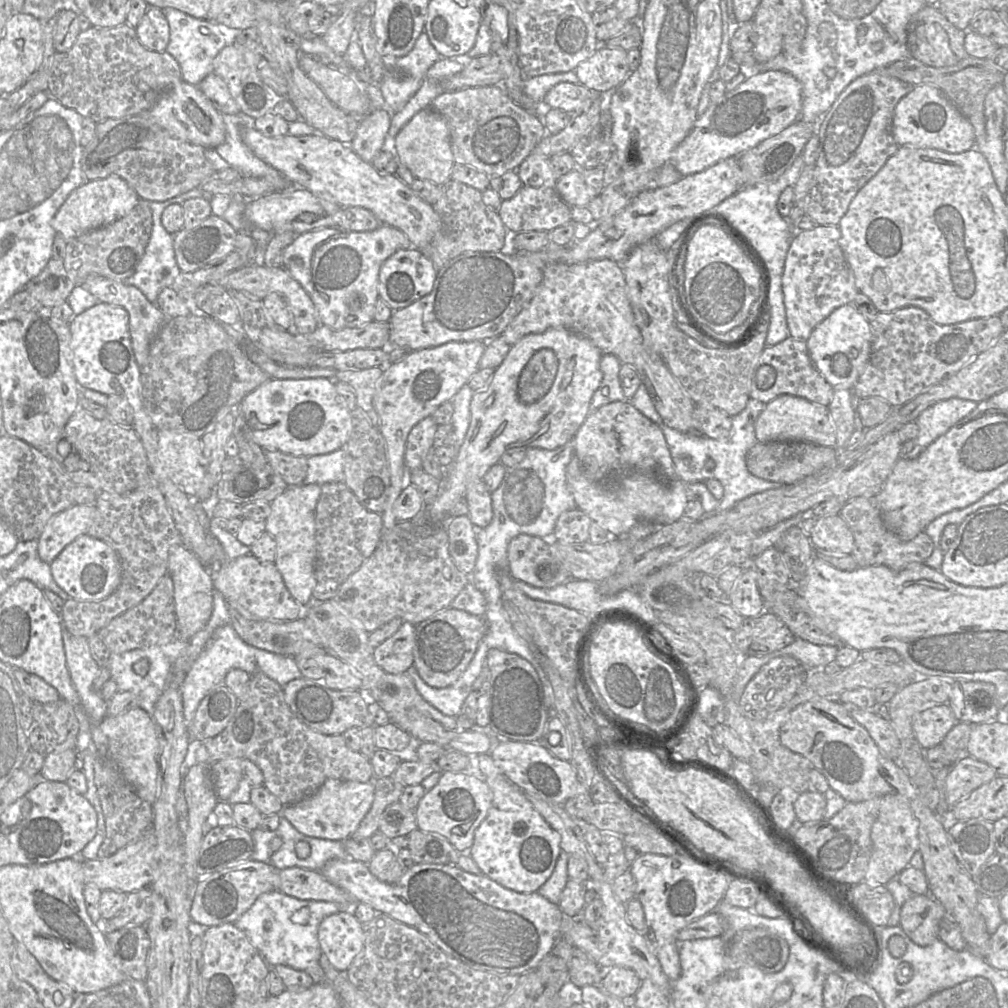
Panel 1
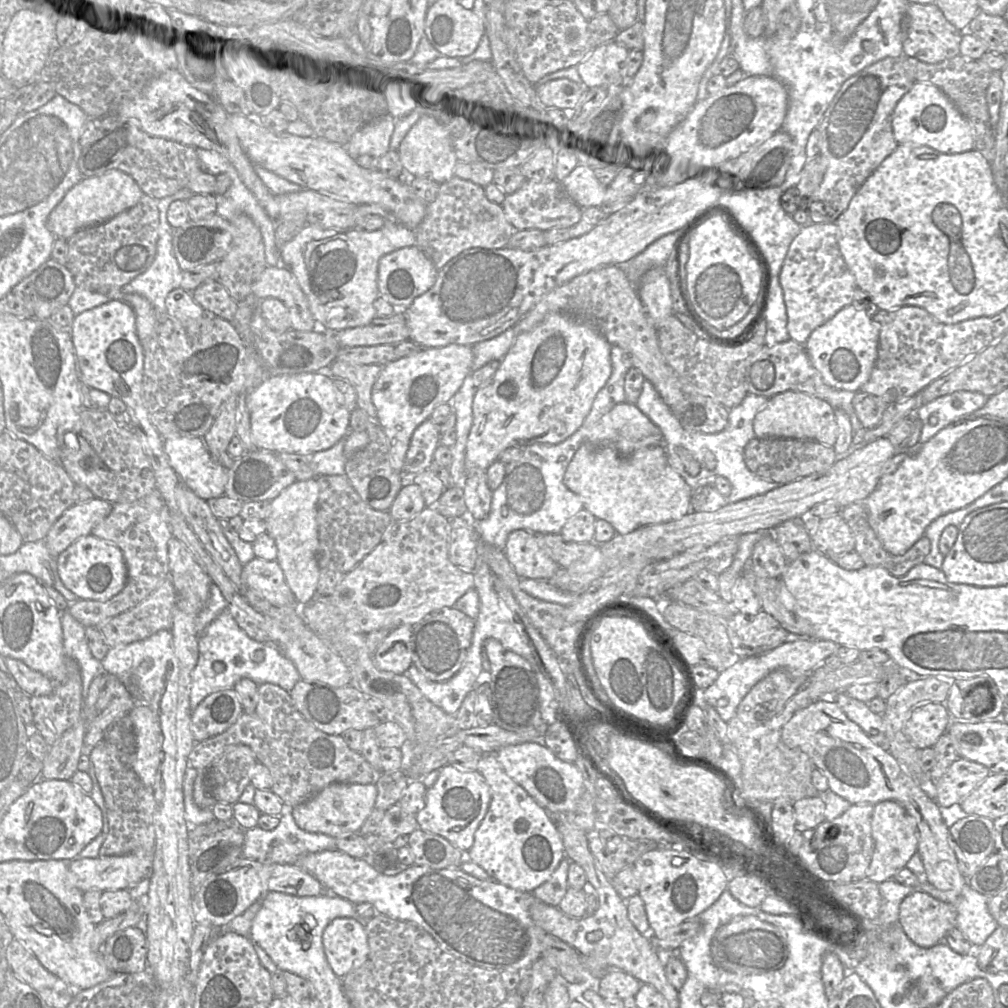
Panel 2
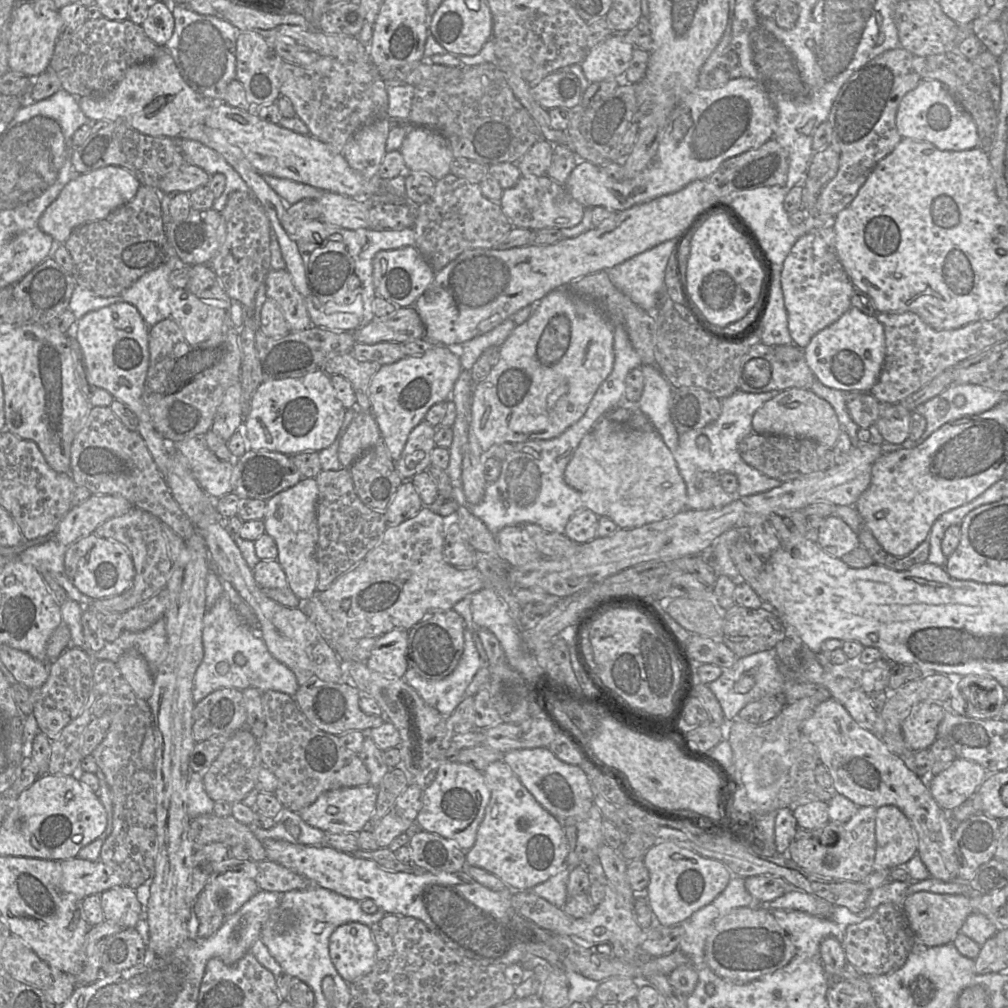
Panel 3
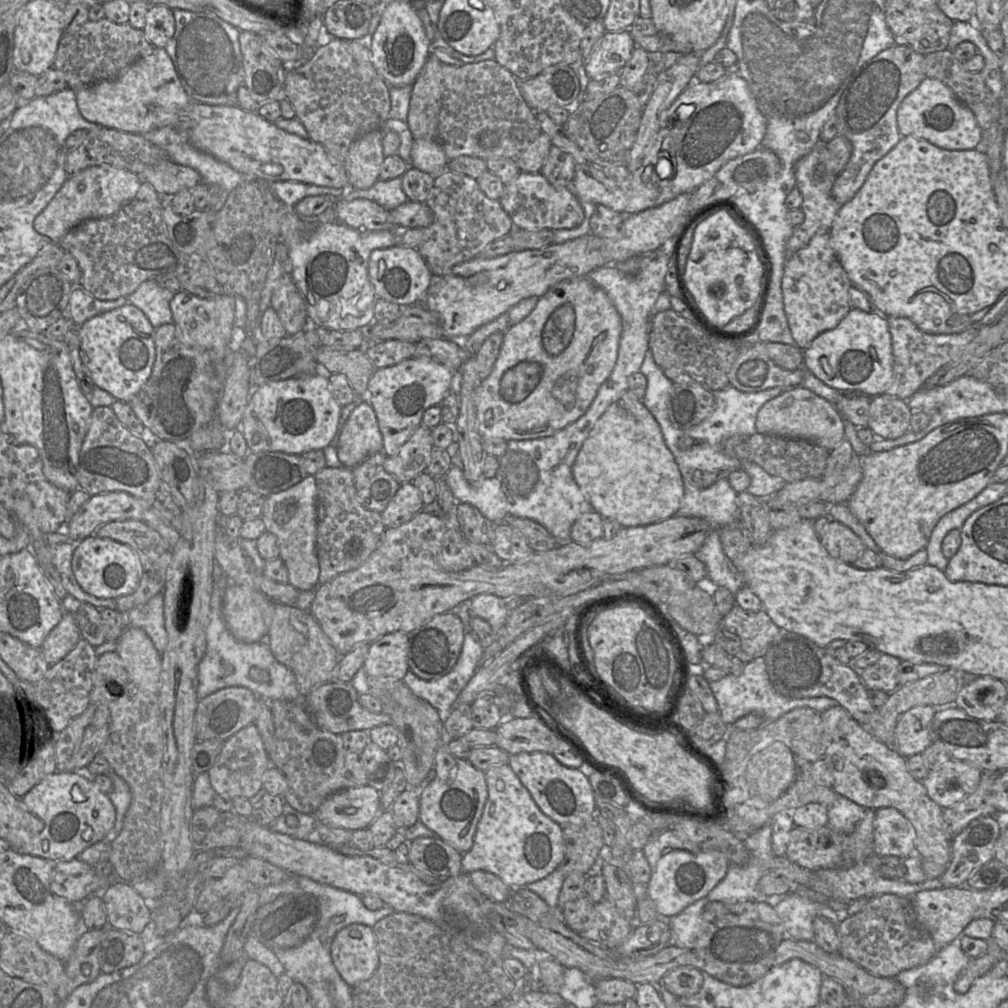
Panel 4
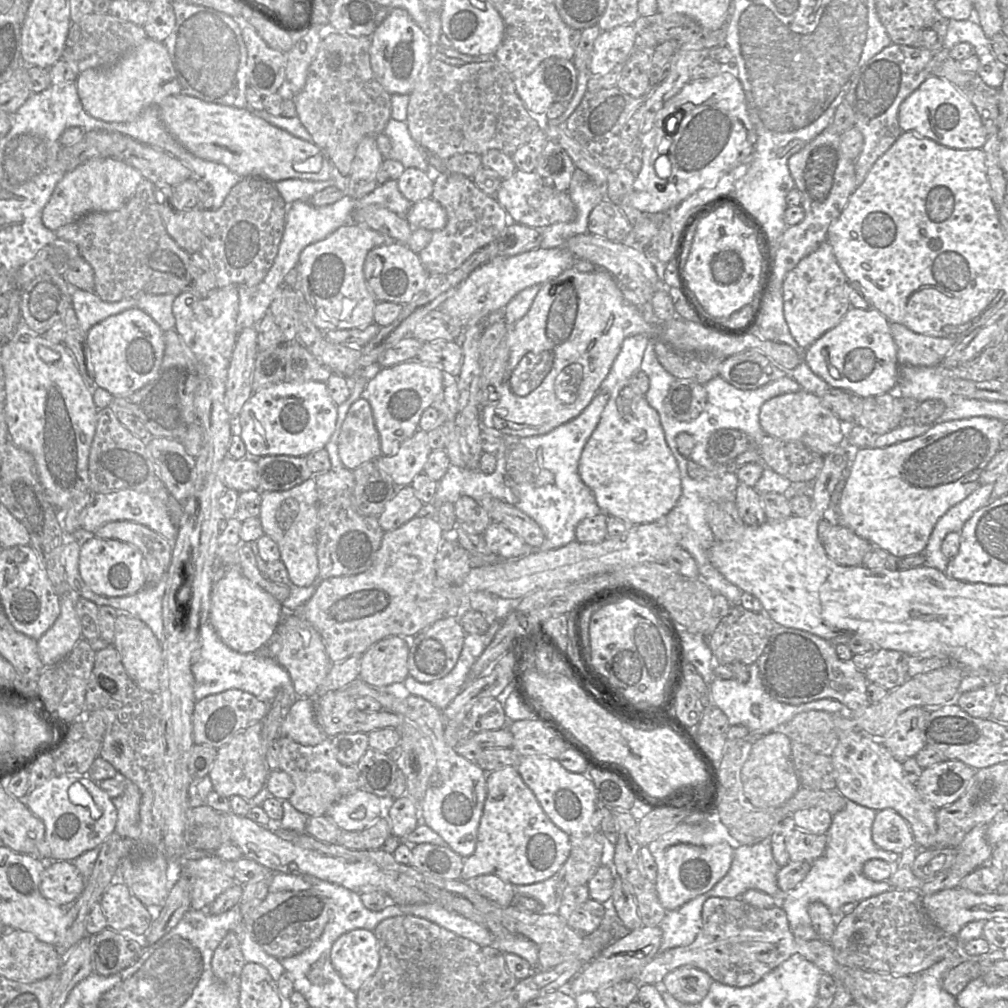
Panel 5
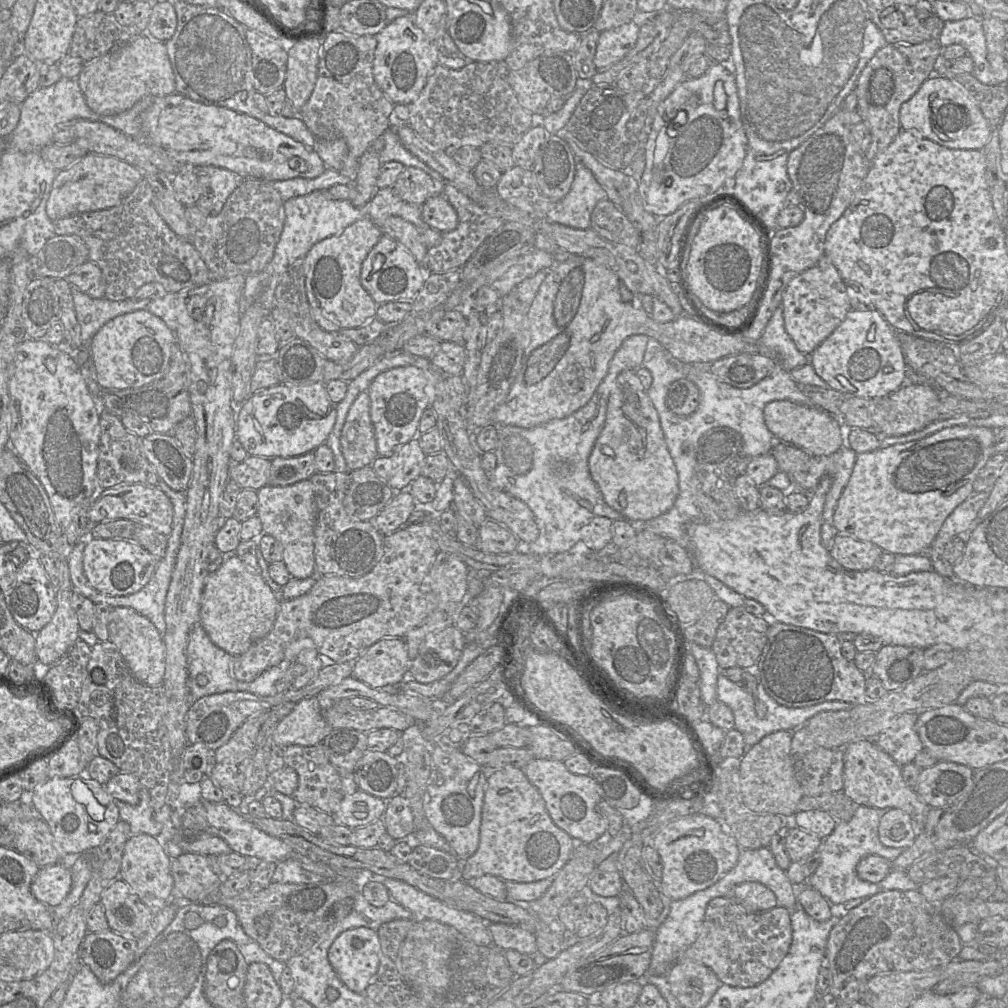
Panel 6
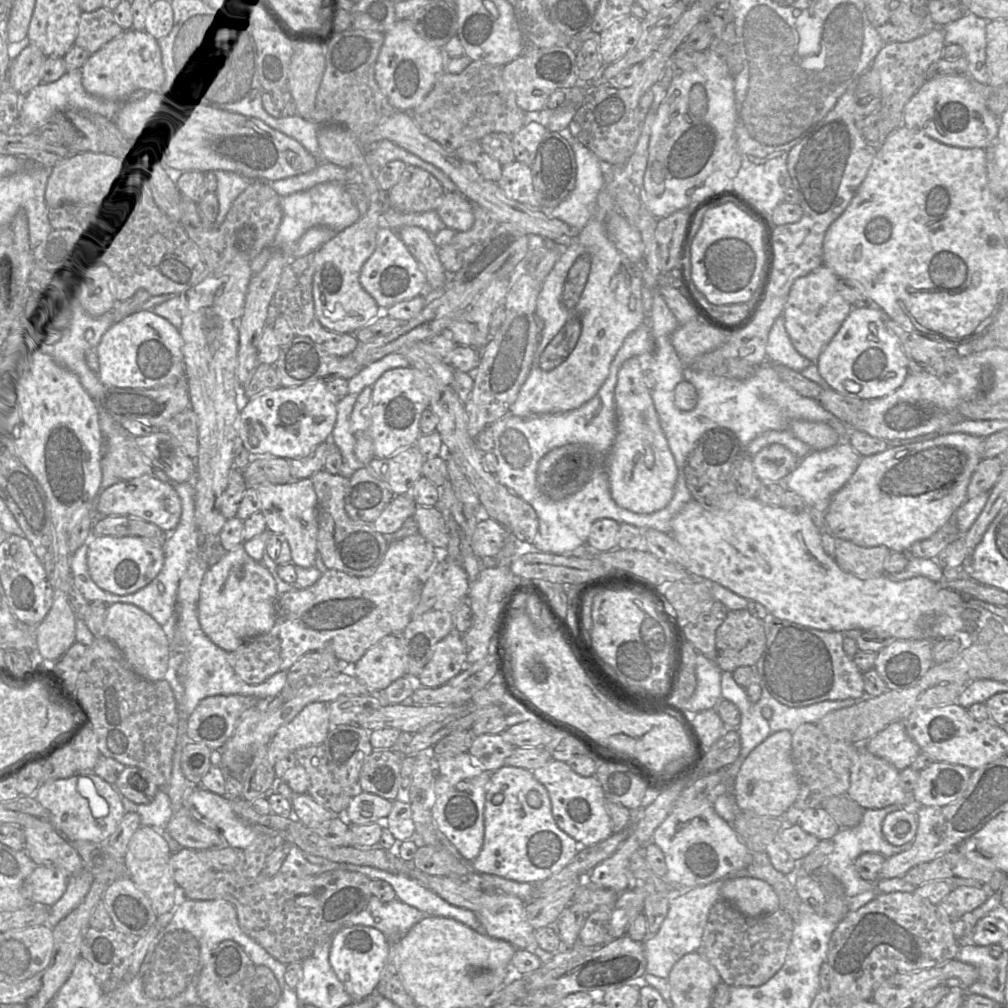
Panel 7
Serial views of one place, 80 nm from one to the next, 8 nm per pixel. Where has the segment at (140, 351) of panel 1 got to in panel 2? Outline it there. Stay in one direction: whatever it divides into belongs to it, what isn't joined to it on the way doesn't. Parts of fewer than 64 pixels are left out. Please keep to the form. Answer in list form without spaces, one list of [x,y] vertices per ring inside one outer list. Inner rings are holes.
[[[121,289],[112,290],[106,296],[124,301],[133,308],[136,316],[136,333],[141,345],[145,347],[160,319],[151,303],[139,294],[125,294]]]

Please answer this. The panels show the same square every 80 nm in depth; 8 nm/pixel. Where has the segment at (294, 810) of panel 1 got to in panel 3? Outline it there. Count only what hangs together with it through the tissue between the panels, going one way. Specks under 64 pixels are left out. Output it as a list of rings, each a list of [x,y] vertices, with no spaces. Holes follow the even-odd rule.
[[[364,786],[344,787],[322,793],[315,802],[297,812],[310,826],[331,833],[359,833],[369,826],[377,801],[377,788]]]

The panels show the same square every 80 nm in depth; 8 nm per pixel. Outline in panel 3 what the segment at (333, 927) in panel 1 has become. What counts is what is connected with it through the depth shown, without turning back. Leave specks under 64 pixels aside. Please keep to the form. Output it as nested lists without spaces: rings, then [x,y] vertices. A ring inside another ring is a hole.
[[[348,922],[329,938],[329,954],[336,970],[348,983],[369,974],[375,965],[377,946],[369,926]]]

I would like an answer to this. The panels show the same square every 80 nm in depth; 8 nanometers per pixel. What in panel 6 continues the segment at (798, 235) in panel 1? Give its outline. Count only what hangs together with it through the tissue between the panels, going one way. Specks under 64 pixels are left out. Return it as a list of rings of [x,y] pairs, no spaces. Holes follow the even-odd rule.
[[[826,255],[822,256],[815,266],[795,276],[788,283],[783,294],[782,308],[786,331],[794,341],[797,349],[805,355],[810,355],[826,338],[828,338],[851,310],[845,281]]]

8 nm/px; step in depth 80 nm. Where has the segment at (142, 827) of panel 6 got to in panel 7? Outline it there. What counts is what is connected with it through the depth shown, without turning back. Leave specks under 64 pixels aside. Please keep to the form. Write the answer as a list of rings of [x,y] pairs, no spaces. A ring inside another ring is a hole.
[[[158,790],[148,804],[136,804],[120,795],[125,812],[135,812],[140,816],[141,825],[165,828],[173,816],[167,790]]]

